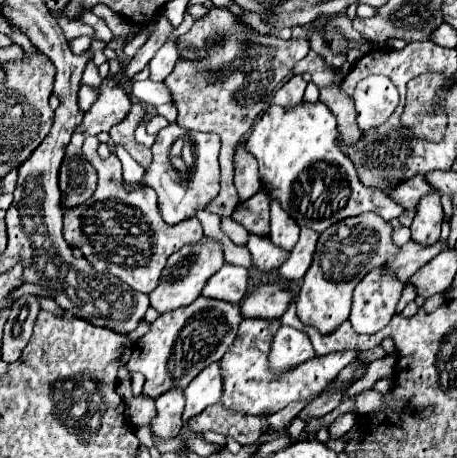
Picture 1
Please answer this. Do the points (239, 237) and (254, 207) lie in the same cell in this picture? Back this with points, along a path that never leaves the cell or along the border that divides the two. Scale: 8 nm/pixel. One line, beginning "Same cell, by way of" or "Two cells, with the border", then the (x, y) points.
Two cells, with the border (231, 217), (233, 218), (233, 220), (235, 220), (235, 222), (242, 224), (247, 229), (247, 232), (249, 232), (249, 234)

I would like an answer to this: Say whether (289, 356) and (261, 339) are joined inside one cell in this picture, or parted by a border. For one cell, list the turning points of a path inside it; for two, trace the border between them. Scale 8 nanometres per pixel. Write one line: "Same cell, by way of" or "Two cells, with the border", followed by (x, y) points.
Two cells, with the border (282, 325), (271, 342), (268, 355), (268, 365), (274, 373), (284, 374), (286, 371), (295, 369), (316, 357)

